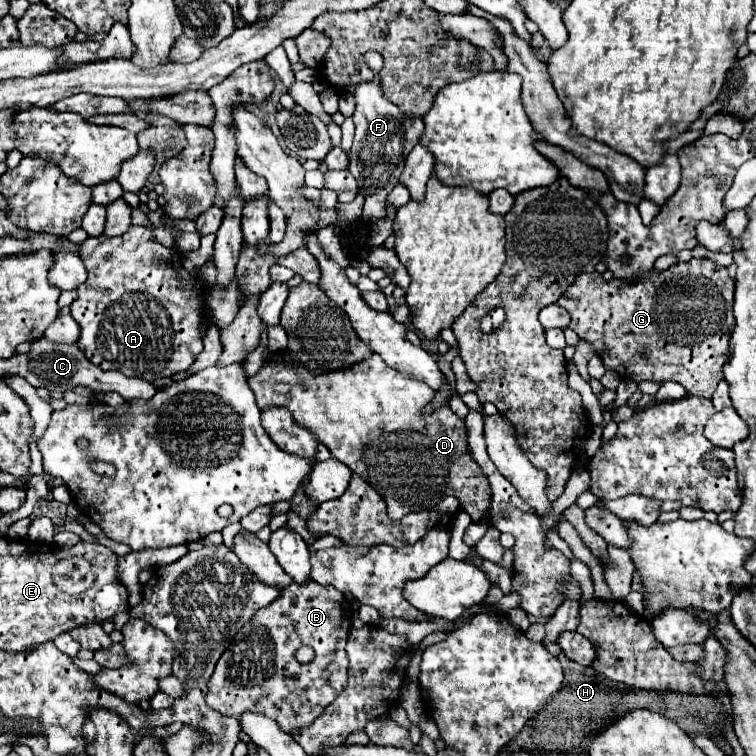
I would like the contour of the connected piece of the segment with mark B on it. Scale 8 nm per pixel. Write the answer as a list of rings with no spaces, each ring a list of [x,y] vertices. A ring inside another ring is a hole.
[[[308,581],[306,585],[292,583],[282,591],[282,595],[256,611],[256,615],[234,635],[226,651],[216,663],[214,675],[210,677],[208,683],[208,695],[206,703],[226,715],[240,719],[242,713],[262,713],[268,715],[282,727],[282,731],[292,733],[296,729],[308,727],[322,715],[322,711],[336,699],[338,693],[344,691],[346,687],[346,671],[348,671],[348,657],[346,657],[346,639],[352,629],[352,611],[344,599],[344,595],[330,585],[320,585],[316,581]],[[302,645],[314,649],[314,659],[310,663],[300,663],[296,661],[296,649]]]

